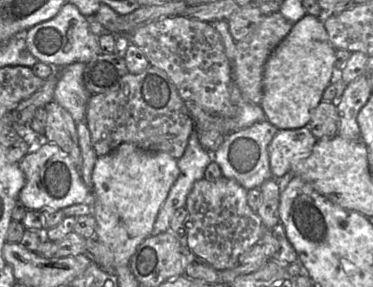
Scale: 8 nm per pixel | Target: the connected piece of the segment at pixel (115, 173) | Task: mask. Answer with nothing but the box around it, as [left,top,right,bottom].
[92,143,179,266]

